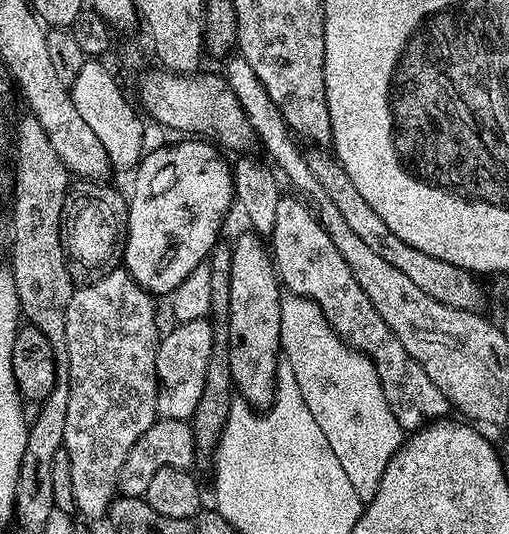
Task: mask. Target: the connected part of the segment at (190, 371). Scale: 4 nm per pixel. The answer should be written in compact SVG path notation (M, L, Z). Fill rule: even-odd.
M209 318L178 323L161 336L156 353L158 374L158 414L164 419L193 420L196 405L204 397L204 377L212 357L213 329Z

